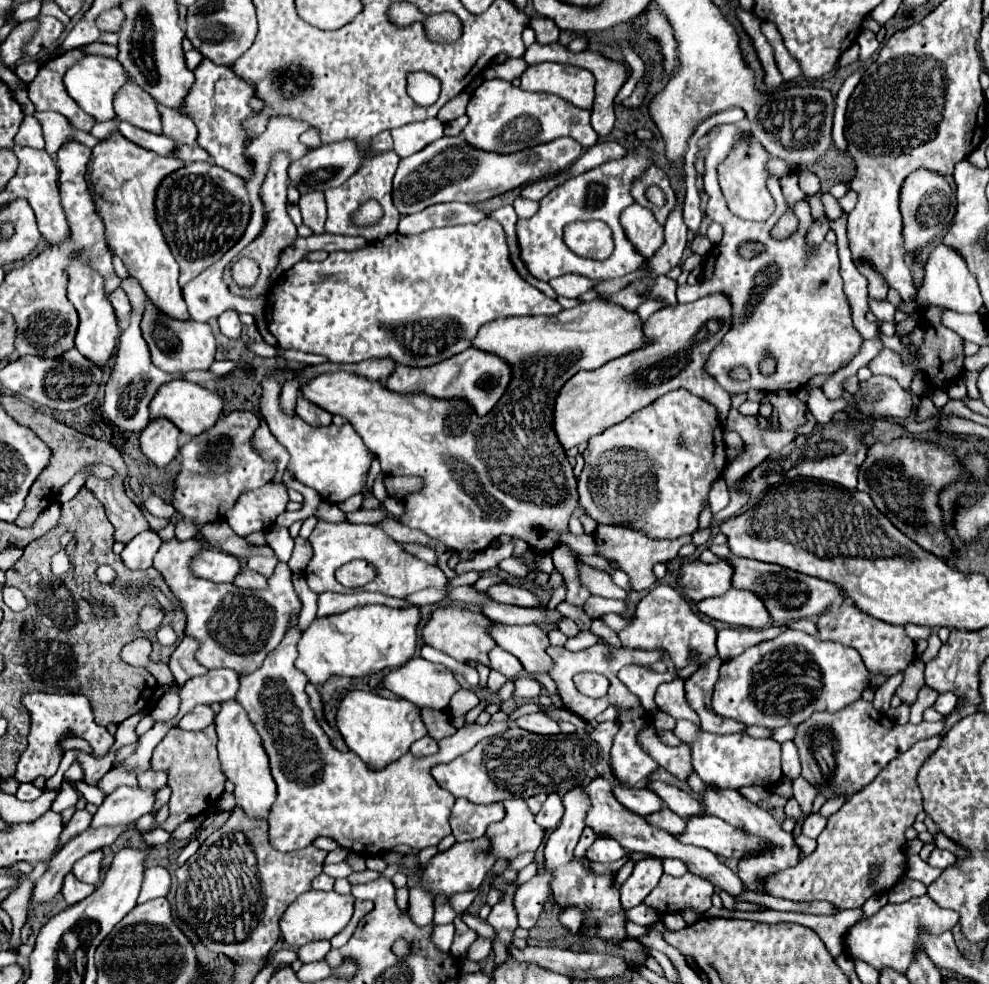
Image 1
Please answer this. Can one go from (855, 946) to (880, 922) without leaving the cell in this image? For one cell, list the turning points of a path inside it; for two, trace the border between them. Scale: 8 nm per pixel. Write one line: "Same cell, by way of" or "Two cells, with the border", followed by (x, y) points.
Same cell, by way of (871, 927)

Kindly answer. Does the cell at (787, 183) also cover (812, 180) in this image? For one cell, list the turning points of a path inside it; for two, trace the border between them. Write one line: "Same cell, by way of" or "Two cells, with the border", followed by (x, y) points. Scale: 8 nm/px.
Two cells, with the border (798, 173), (799, 187), (806, 193), (807, 197)

